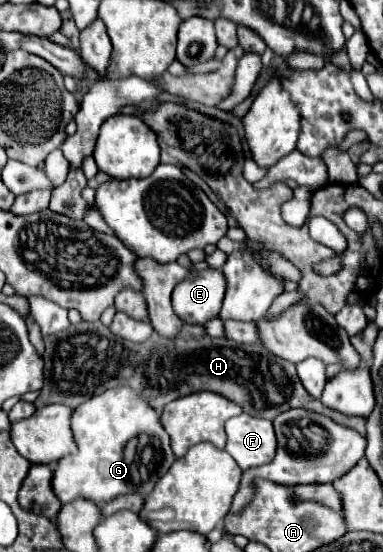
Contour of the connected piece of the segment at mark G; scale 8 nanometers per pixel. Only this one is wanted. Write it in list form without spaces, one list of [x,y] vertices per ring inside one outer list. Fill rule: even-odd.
[[[129,387],[109,389],[75,407],[71,427],[77,453],[57,461],[51,481],[53,493],[61,503],[81,497],[95,505],[105,505],[113,497],[125,493],[139,493],[145,497],[175,461],[169,447],[169,435],[163,431],[159,415]]]

